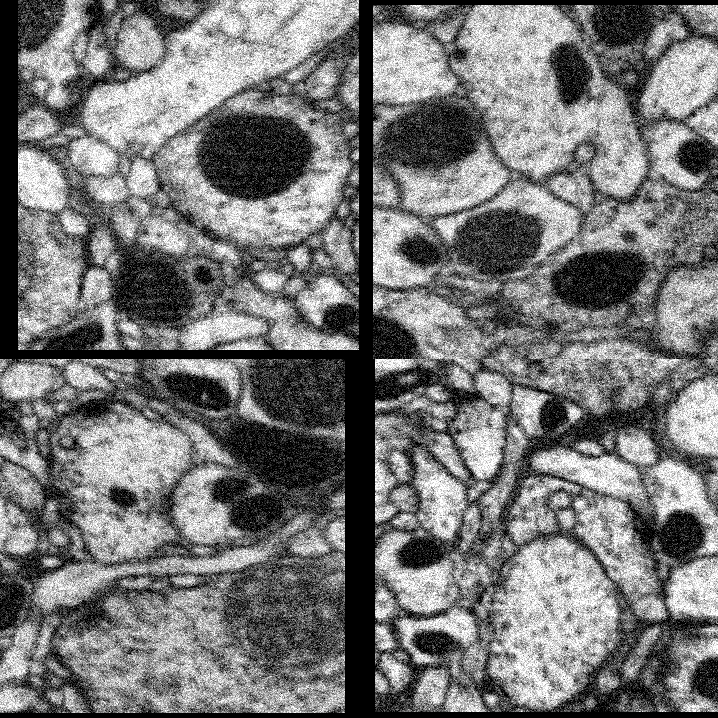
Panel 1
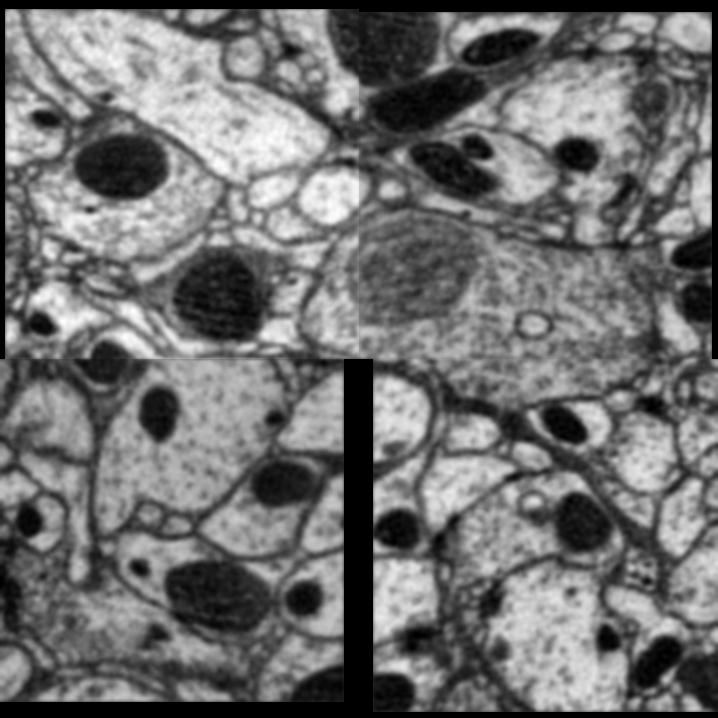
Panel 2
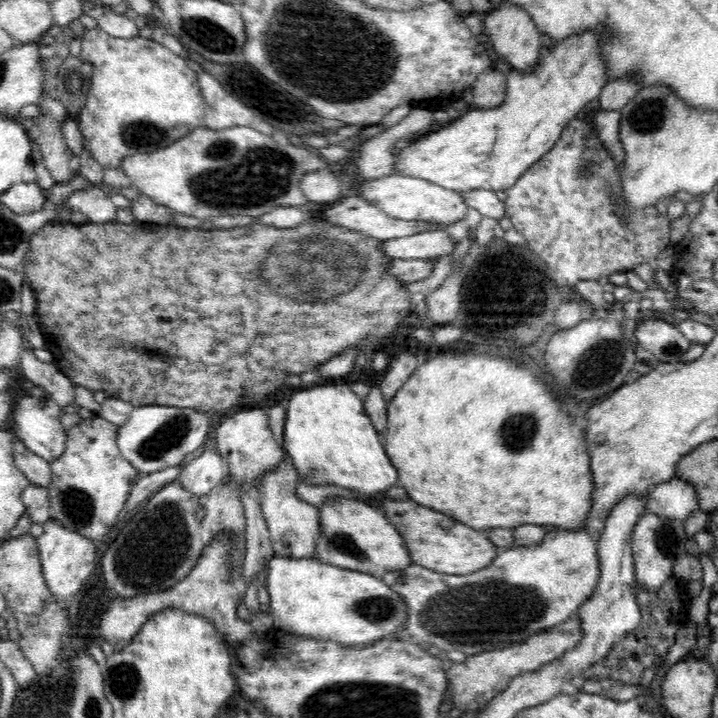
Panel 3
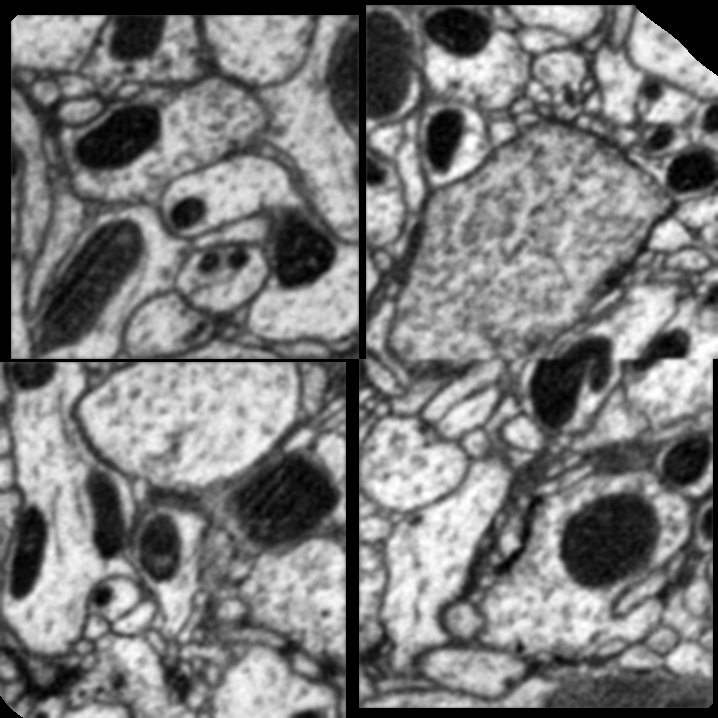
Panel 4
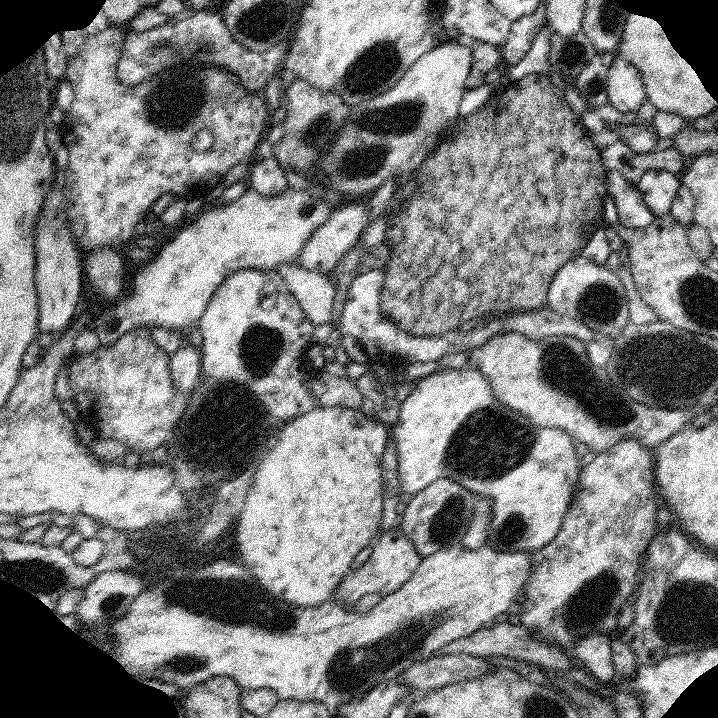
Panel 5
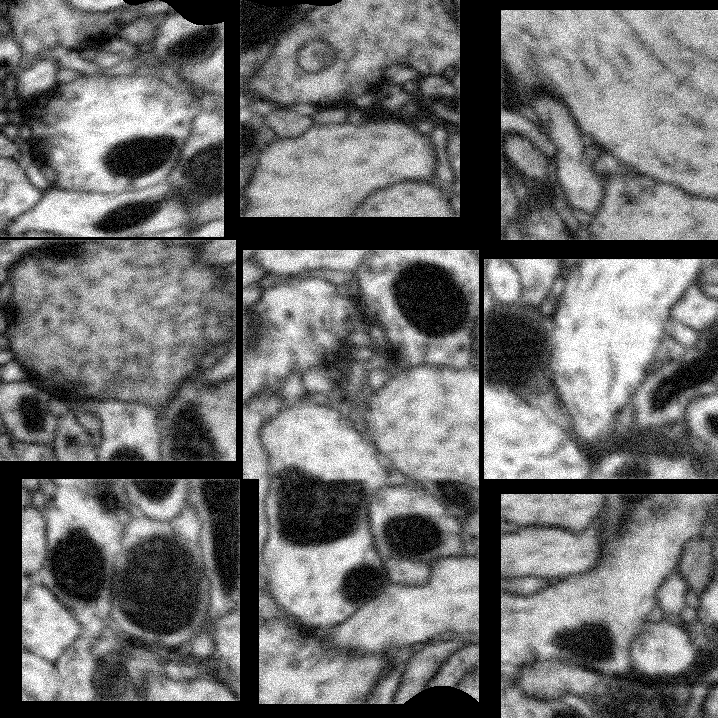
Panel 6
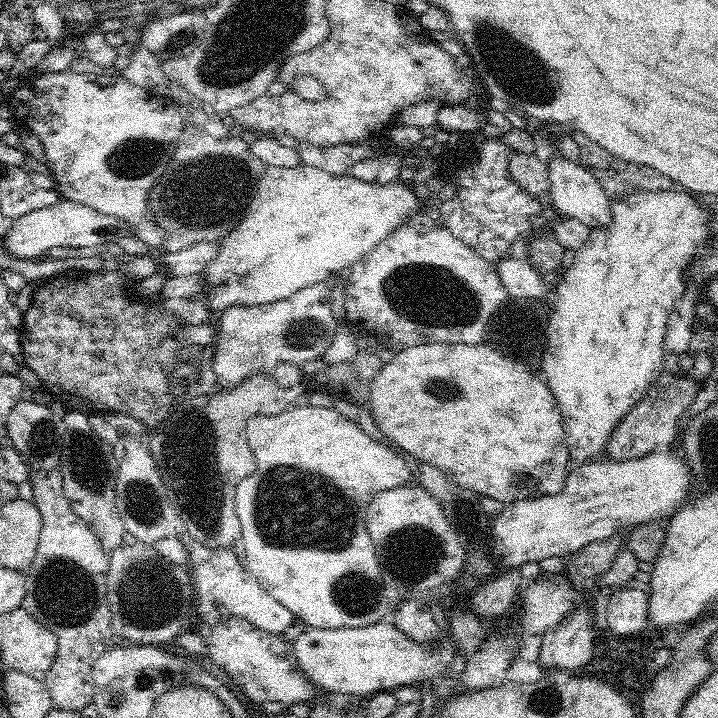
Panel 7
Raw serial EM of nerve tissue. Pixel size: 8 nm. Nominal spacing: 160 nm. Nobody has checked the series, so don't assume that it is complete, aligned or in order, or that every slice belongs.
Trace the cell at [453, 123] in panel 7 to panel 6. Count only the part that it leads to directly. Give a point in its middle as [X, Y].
[505, 120]

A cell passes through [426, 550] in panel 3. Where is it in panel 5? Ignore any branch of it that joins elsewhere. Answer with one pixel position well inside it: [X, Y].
[391, 565]

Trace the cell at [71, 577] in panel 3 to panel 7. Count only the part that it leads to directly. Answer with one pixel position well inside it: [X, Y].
[26, 645]

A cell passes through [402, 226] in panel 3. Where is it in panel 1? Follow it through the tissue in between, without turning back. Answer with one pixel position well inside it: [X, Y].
[104, 191]

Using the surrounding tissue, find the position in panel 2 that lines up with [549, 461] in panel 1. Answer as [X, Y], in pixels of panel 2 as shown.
[560, 456]

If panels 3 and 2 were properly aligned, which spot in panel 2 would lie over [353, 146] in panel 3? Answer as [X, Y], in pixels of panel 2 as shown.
[366, 142]

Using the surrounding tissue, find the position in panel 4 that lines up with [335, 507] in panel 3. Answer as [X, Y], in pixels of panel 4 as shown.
[270, 265]

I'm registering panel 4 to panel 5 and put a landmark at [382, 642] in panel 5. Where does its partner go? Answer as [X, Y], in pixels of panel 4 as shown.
[63, 332]

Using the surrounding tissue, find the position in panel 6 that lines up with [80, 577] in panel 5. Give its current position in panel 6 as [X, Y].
[698, 365]

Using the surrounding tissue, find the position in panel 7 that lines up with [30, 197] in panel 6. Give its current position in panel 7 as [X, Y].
[41, 194]

